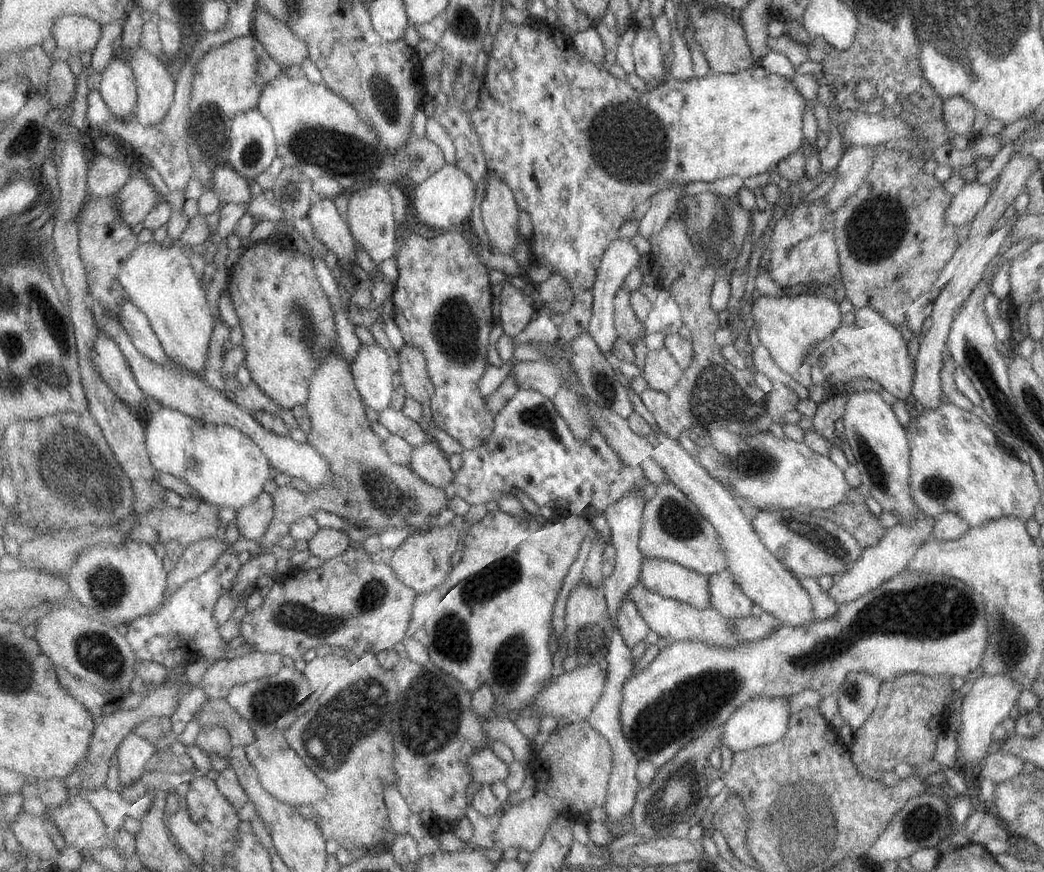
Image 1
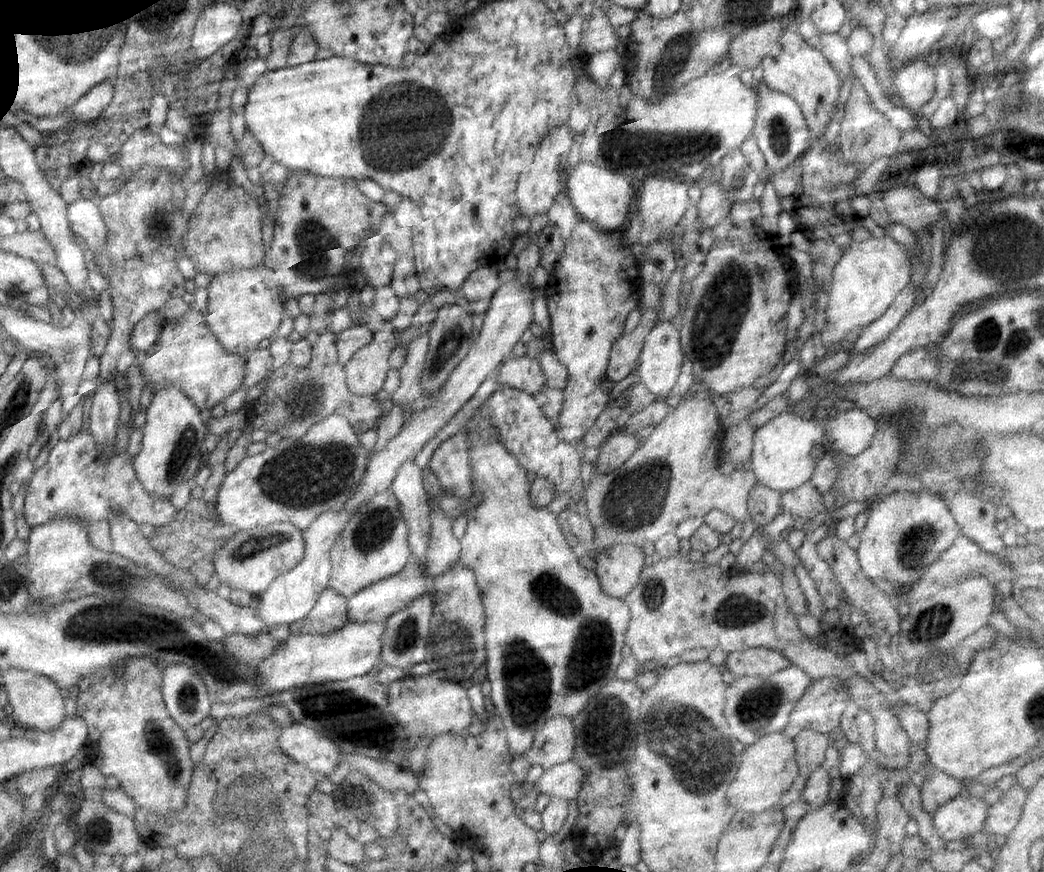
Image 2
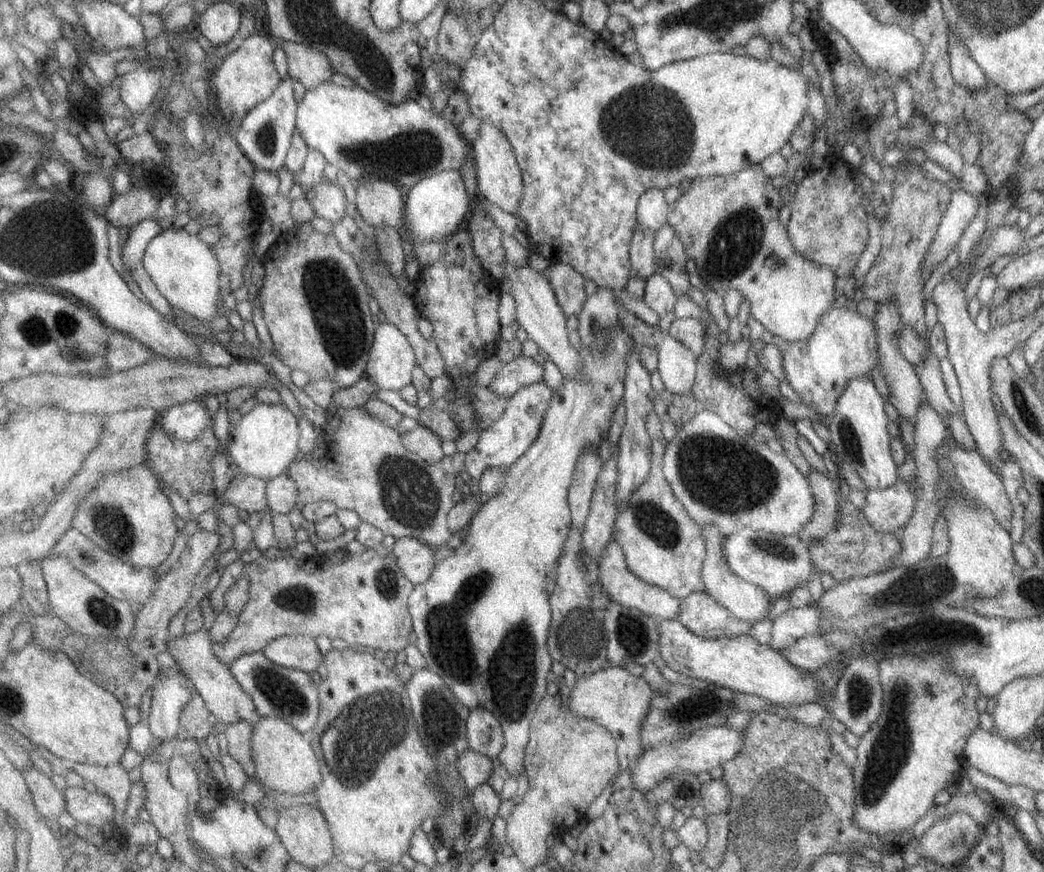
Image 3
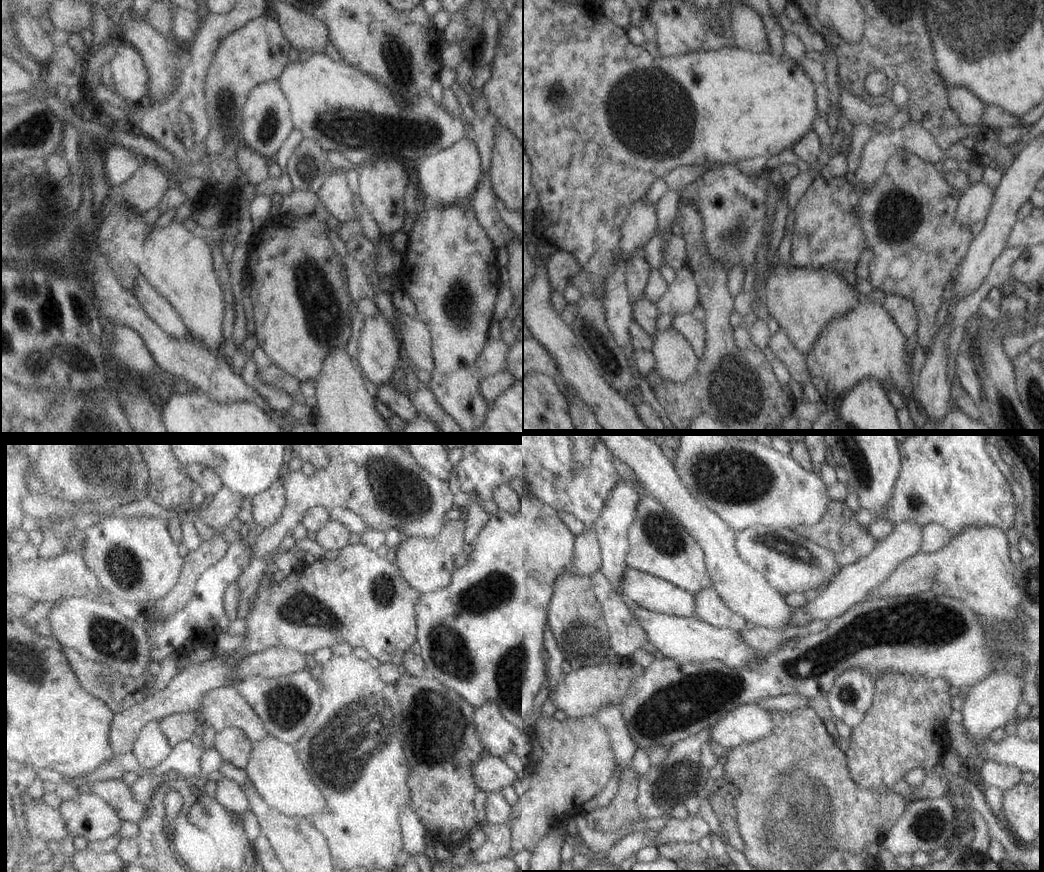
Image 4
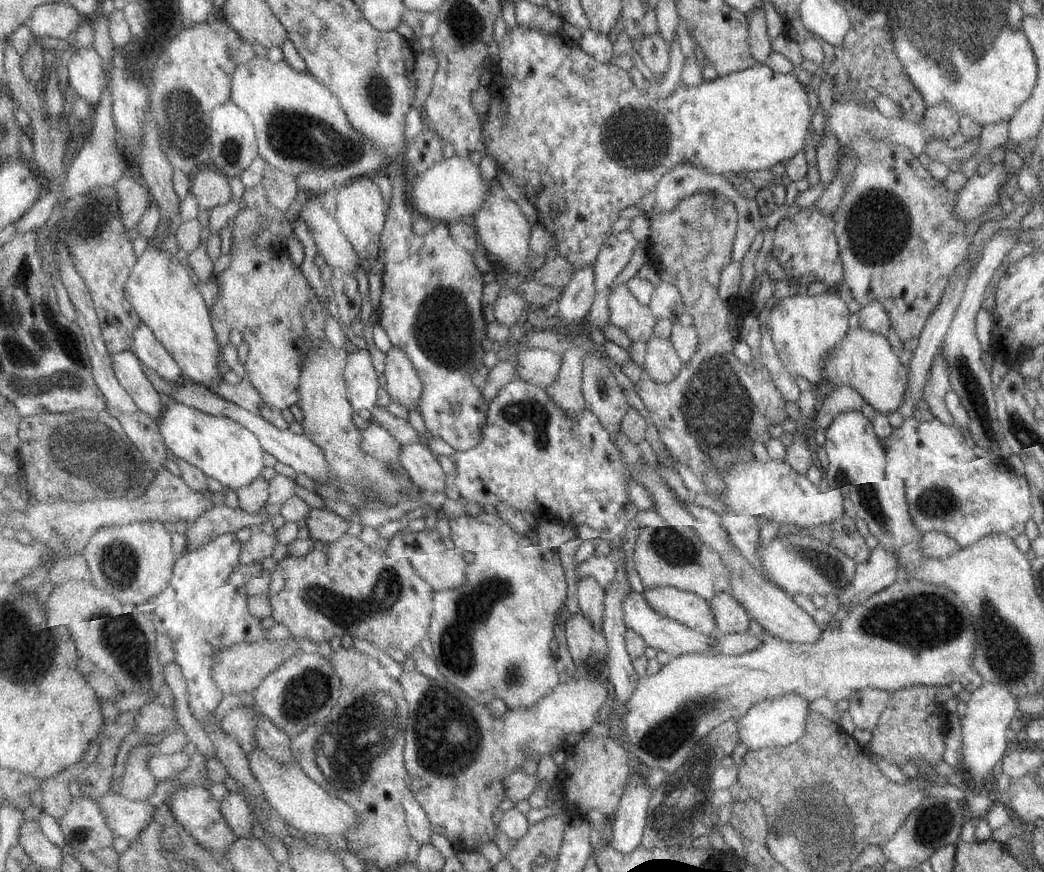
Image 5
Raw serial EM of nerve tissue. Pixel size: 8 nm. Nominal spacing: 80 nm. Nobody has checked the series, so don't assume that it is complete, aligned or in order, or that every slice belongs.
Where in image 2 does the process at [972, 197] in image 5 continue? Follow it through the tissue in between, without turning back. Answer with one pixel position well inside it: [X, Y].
[86, 219]

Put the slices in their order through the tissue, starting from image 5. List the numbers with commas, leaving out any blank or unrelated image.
5, 1, 4, 2, 3

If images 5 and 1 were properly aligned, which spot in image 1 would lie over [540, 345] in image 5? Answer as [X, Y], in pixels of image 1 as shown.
[546, 354]

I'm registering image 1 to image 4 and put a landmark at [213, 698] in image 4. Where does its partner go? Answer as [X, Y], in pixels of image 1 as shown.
[196, 703]

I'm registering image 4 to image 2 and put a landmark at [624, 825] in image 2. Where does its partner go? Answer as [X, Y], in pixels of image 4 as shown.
[424, 820]

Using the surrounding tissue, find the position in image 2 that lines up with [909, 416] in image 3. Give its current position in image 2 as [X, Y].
[120, 413]

